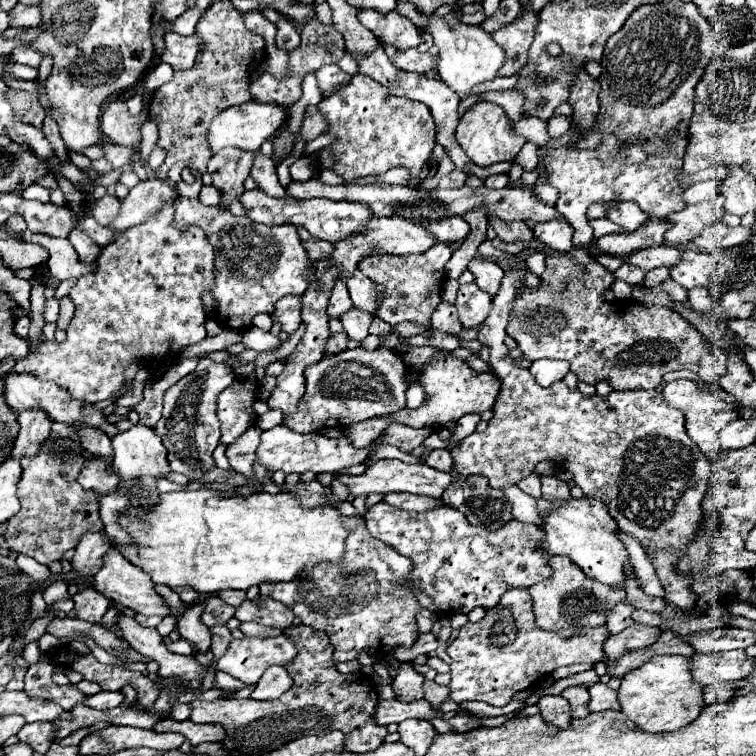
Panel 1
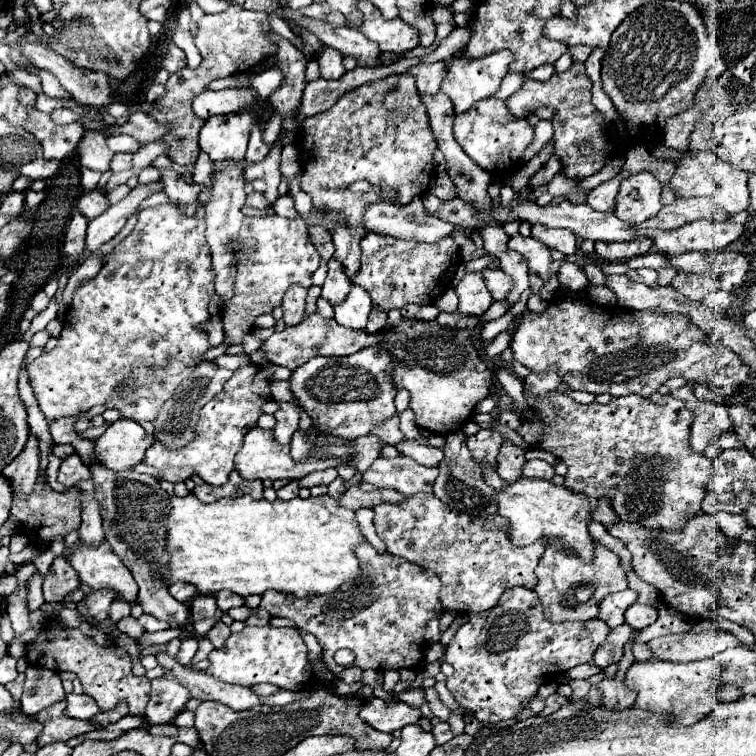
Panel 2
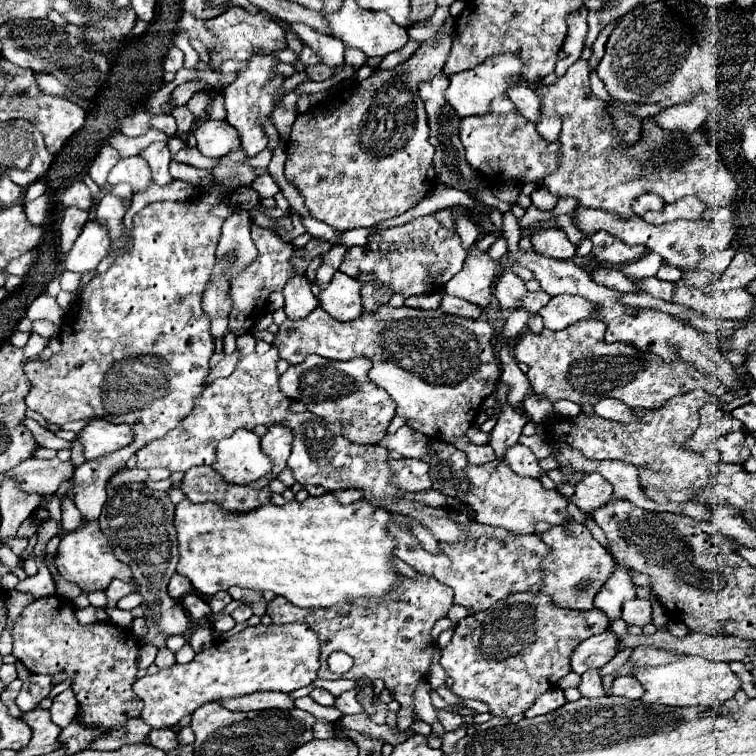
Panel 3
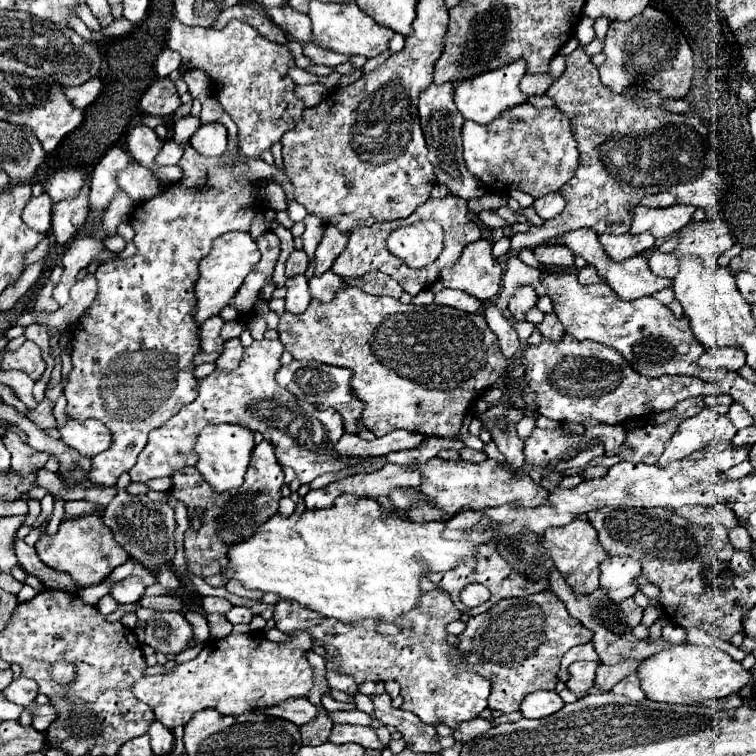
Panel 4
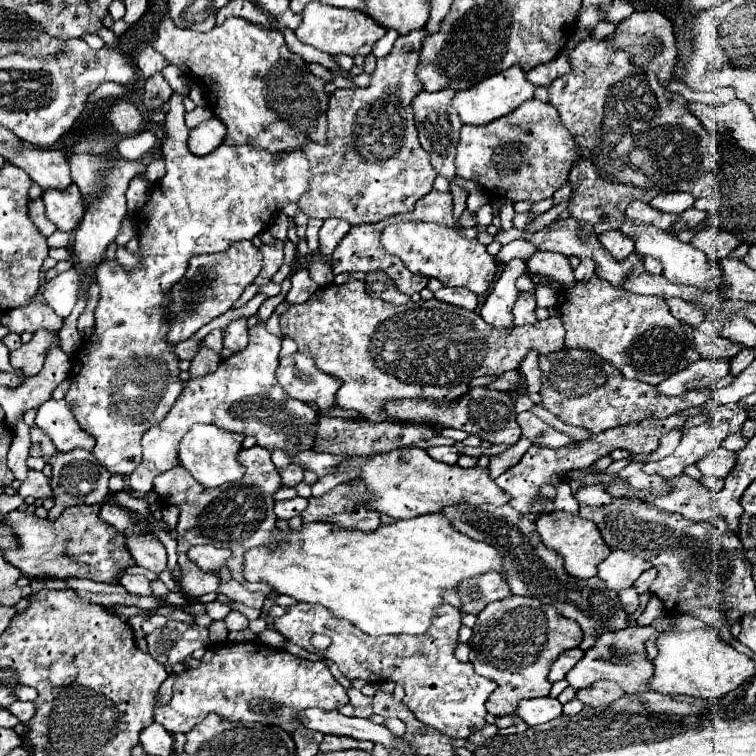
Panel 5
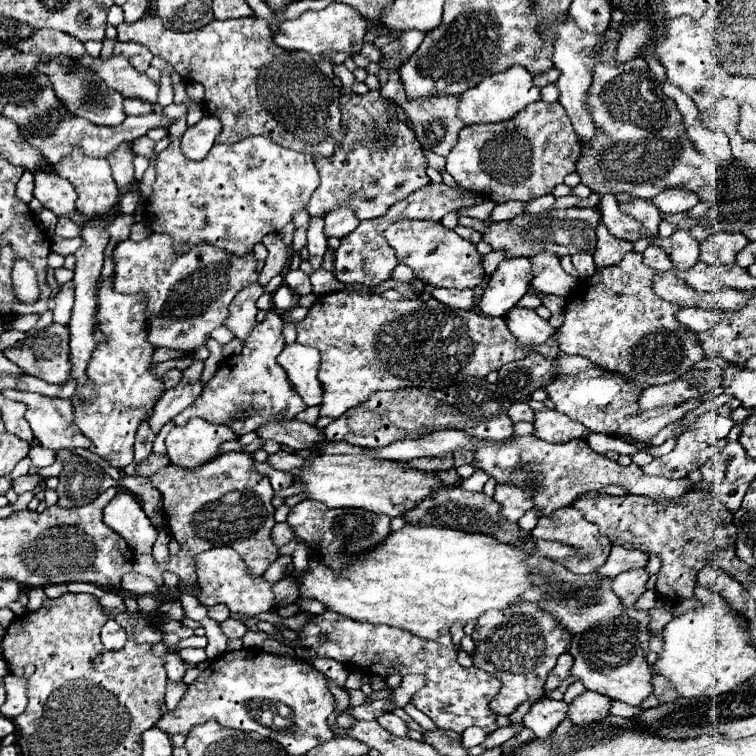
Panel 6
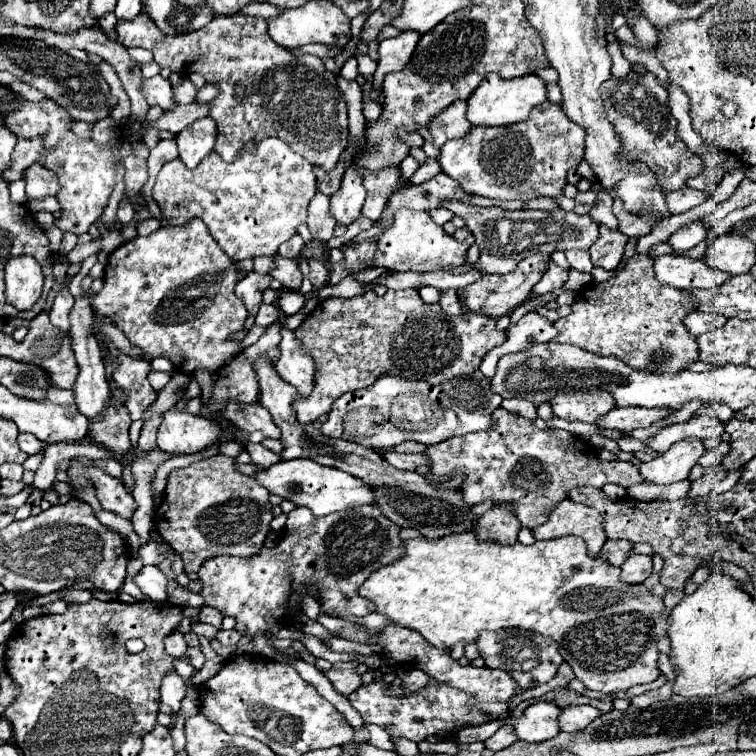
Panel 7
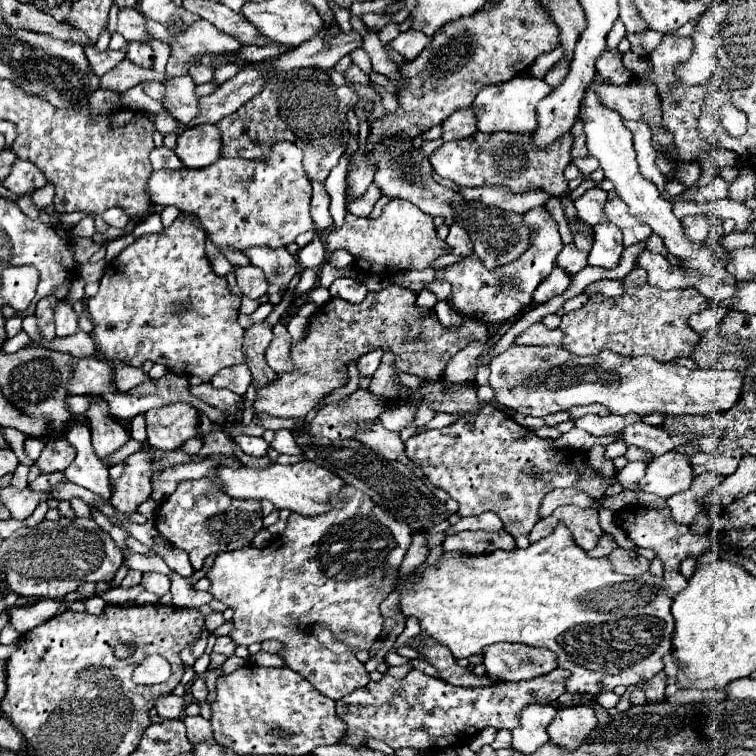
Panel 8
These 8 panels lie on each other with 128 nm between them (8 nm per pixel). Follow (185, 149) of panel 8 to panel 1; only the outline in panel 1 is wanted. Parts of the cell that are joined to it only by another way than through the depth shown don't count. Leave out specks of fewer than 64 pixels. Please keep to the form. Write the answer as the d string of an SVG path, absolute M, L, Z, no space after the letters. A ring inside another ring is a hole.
M244 102L238 106L230 106L216 114L208 126L208 144L212 152L220 152L222 148L240 148L240 150L258 150L264 140L274 136L278 128L286 122L286 110L274 104L258 104L258 102Z

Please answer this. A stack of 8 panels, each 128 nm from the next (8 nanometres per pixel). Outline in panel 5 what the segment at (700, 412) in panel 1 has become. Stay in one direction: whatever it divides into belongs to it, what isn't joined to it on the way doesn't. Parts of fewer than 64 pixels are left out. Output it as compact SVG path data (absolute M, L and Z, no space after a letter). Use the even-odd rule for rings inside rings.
M704 422L700 426L682 432L682 442L670 456L658 462L646 462L642 468L650 476L658 474L662 478L676 478L684 472L686 466L698 464L700 458L704 458L714 448L718 448L726 440L726 436L728 436L726 422L720 424Z

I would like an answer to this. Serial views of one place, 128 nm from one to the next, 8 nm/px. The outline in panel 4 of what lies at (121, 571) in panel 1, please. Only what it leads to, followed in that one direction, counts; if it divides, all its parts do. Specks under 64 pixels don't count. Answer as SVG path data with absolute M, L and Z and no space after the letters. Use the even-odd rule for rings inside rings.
M86 514L62 520L58 532L44 534L34 548L46 566L68 572L80 588L100 584L116 566L124 564L130 558L128 552L124 552L124 548L116 544L112 530L102 522L100 514Z

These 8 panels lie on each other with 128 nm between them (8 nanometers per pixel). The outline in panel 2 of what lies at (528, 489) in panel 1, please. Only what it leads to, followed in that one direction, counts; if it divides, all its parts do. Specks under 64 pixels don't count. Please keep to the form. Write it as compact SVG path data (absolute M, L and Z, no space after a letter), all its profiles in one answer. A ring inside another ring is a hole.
M506 438L502 442L502 446L500 446L500 456L496 458L496 462L498 462L498 474L500 474L500 478L508 480L508 482L514 482L514 480L520 478L522 466L526 462L524 450L516 448L516 444Z

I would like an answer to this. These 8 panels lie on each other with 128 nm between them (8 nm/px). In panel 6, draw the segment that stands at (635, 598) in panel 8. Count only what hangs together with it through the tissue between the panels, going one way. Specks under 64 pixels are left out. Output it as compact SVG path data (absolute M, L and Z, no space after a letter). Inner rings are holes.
M406 524L402 530L392 532L392 536L388 536L388 540L384 540L380 546L370 550L366 560L352 560L350 568L344 570L344 574L340 576L334 576L330 568L310 556L308 572L300 580L300 596L320 600L338 614L358 622L388 624L418 634L424 640L436 640L442 628L452 628L458 622L466 626L468 622L476 622L488 610L504 610L516 604L524 604L526 600L522 598L522 594L530 588L536 588L530 578L542 576L536 568L528 566L528 558L532 556L542 556L550 560L562 560L570 556L584 558L578 548L550 540L534 540L534 548L524 550L520 546L498 542L494 536L488 534L470 534L450 528ZM598 574L598 586L592 588L594 596L590 602L576 598L550 600L544 596L536 604L542 612L548 612L562 628L572 634L568 654L574 658L574 666L570 674L592 692L610 696L610 700L622 700L630 706L638 706L654 690L652 672L646 662L650 632L646 640L640 636L644 630L648 630L650 614L646 610L638 610L634 604L624 608L610 586L612 578L602 578Z

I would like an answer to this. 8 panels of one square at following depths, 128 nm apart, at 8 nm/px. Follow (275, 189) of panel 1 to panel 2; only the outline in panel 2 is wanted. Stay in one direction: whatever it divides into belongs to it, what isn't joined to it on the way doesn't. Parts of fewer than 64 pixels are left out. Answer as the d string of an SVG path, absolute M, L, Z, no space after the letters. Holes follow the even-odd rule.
M254 126L252 132L250 132L250 142L248 142L248 152L246 152L246 158L250 162L260 162L266 158L268 154L268 146L266 142L262 140L262 128L260 126ZM280 196L280 198L274 202L274 212L276 212L278 216L286 216L286 218L292 218L292 220L298 216L298 212L296 212L296 208L294 208L292 196Z

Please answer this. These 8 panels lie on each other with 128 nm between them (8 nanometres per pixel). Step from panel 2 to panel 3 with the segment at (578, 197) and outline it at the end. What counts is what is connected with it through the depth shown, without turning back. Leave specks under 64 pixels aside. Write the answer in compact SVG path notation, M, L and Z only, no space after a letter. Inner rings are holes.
M538 188L536 192L532 192L532 204L538 208L538 210L552 210L559 200L557 196L550 194L546 188Z

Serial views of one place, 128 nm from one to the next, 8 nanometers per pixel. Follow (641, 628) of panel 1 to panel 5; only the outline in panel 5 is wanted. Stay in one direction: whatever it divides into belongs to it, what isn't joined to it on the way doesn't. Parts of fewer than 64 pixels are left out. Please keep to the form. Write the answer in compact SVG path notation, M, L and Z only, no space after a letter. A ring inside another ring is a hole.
M574 648L574 650L566 650L560 654L560 658L554 662L554 666L550 668L550 674L548 674L548 680L550 682L556 682L556 680L562 680L570 668L574 668L574 664L584 656L584 650L582 648Z

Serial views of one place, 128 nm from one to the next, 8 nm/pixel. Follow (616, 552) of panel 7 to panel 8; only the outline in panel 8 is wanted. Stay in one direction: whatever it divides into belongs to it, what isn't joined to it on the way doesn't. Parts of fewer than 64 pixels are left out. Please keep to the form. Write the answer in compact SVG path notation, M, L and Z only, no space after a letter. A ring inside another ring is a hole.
M602 534L600 540L596 542L596 548L592 548L588 554L590 554L592 558L602 558L602 556L608 556L614 548L616 548L614 538L612 538L610 534Z

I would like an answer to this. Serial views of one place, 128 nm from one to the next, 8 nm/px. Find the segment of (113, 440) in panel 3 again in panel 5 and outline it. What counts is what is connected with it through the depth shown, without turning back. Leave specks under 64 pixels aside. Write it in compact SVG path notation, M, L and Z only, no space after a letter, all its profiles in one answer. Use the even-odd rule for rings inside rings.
M46 400L38 408L34 422L54 442L58 452L70 452L74 448L92 450L96 444L96 440L78 426L66 400Z

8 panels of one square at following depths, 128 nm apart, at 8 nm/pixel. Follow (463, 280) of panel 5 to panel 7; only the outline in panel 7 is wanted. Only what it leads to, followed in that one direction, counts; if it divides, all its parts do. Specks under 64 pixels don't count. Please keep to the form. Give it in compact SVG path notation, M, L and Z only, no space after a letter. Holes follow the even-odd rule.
M400 208L394 212L394 220L390 228L376 242L372 266L382 268L382 270L392 270L392 272L404 272L404 270L432 272L432 270L438 270L440 266L464 264L466 250L468 250L466 244L460 244L452 236L448 236L442 230L442 226L434 224L434 220L426 212Z

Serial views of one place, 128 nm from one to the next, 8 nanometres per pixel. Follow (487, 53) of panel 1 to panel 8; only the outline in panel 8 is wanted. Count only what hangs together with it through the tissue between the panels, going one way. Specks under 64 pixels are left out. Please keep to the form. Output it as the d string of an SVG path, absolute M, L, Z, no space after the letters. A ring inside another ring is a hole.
M514 76L512 80L508 80L504 84L484 88L484 92L480 92L472 104L472 110L478 118L478 130L486 132L486 134L492 134L492 132L516 132L516 134L534 132L536 130L538 98L548 96L548 92L552 92L552 88L544 80L532 78L532 76Z

